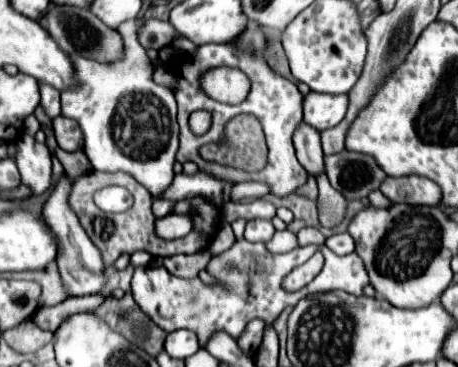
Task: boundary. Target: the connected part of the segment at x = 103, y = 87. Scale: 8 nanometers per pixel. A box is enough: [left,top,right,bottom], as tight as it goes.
[61,18,179,198]

